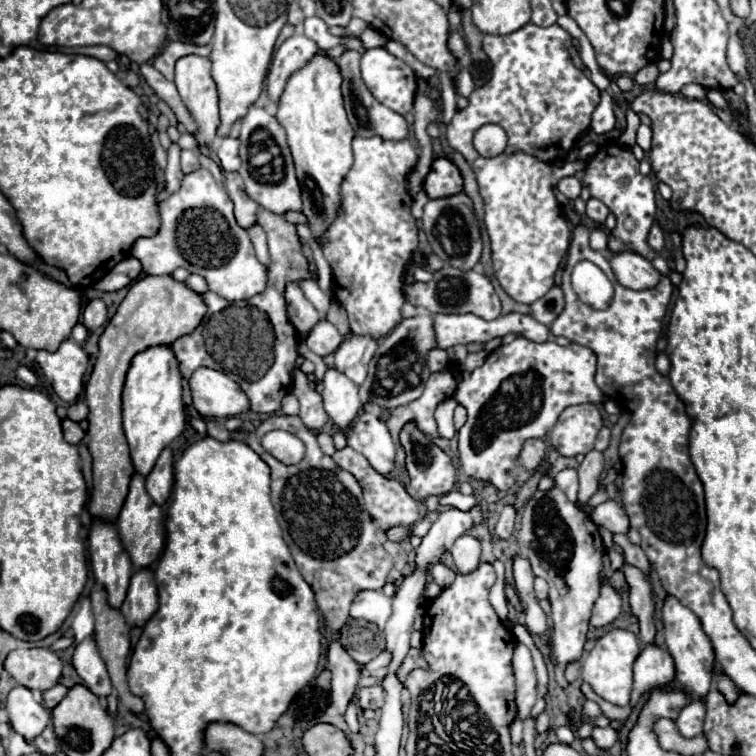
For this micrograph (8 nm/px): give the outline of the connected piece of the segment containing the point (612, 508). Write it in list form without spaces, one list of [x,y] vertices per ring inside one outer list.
[[[612,499],[600,503],[594,513],[592,513],[592,521],[596,525],[606,527],[610,533],[628,533],[628,515],[624,513],[624,507]]]

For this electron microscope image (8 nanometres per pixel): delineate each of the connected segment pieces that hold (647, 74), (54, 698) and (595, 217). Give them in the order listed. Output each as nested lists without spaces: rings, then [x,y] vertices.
[[[648,65],[634,79],[638,81],[638,85],[654,85],[656,77],[658,77],[658,69],[654,65]]]
[[[54,685],[52,689],[48,689],[44,695],[42,695],[42,701],[44,701],[44,705],[48,707],[48,709],[54,709],[64,697],[66,697],[66,693],[68,693],[68,687],[64,687],[64,685]]]
[[[590,197],[588,201],[586,201],[586,215],[590,217],[590,221],[594,221],[594,223],[604,223],[606,221],[606,215],[608,215],[608,207],[602,203],[602,201],[598,201],[598,199],[594,199],[594,197]]]

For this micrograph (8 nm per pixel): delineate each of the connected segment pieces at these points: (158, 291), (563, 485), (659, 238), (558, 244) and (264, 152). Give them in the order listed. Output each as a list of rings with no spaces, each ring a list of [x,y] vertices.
[[[146,275],[146,277],[138,279],[128,289],[128,295],[120,303],[116,315],[106,325],[106,329],[100,337],[100,351],[98,351],[96,365],[94,365],[92,375],[86,383],[86,403],[90,407],[90,415],[88,415],[88,423],[90,423],[90,427],[88,427],[88,449],[90,449],[92,459],[94,459],[94,489],[92,489],[90,513],[94,517],[100,517],[100,519],[106,519],[106,521],[116,521],[118,519],[118,513],[120,513],[120,509],[124,505],[124,499],[128,495],[130,477],[134,475],[134,465],[132,465],[128,443],[126,443],[124,429],[122,429],[122,403],[120,403],[126,371],[130,367],[132,357],[136,353],[152,347],[152,345],[162,345],[162,343],[170,345],[178,337],[192,333],[200,325],[204,313],[206,313],[206,303],[204,303],[202,295],[192,293],[192,289],[188,289],[182,281],[176,281],[172,275],[160,275],[160,277],[158,275]]]
[[[564,469],[564,471],[560,471],[554,481],[566,493],[566,497],[570,501],[576,501],[576,493],[578,493],[578,473],[576,473],[576,469]]]
[[[658,223],[652,225],[652,229],[650,229],[650,237],[648,237],[648,243],[650,243],[652,249],[662,251],[662,247],[664,247],[664,233],[662,233],[662,229],[660,229]]]
[[[500,153],[498,157],[478,157],[472,163],[472,169],[476,173],[478,185],[480,185],[480,195],[486,205],[486,229],[492,241],[492,263],[494,263],[494,273],[504,287],[504,291],[520,303],[534,303],[536,299],[544,297],[548,289],[554,287],[554,275],[556,269],[560,267],[562,257],[566,255],[570,247],[570,223],[564,217],[564,211],[554,195],[554,185],[568,175],[574,175],[584,169],[584,161],[572,161],[564,167],[556,167],[544,161],[538,161],[536,157],[528,153]]]
[[[250,107],[248,115],[242,119],[240,133],[240,159],[242,169],[240,175],[244,179],[246,193],[262,207],[272,213],[284,215],[286,211],[302,211],[302,195],[300,185],[294,173],[294,163],[290,157],[290,149],[286,143],[286,131],[276,121],[272,113],[260,107]]]

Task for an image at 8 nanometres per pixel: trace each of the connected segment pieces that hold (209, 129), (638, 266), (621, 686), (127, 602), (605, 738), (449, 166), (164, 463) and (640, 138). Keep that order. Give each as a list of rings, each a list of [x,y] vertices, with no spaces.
[[[184,55],[176,61],[176,79],[174,79],[180,97],[184,99],[186,107],[190,109],[192,117],[198,123],[198,133],[196,141],[200,145],[210,145],[216,137],[216,129],[220,125],[220,115],[218,115],[218,93],[216,93],[216,83],[212,81],[210,75],[210,59],[200,57],[200,55]]]
[[[618,253],[618,255],[610,255],[610,265],[612,271],[618,279],[620,285],[628,287],[628,289],[652,289],[658,285],[660,281],[660,273],[652,267],[652,263],[648,259],[644,259],[638,253]]]
[[[612,629],[606,635],[602,635],[596,643],[596,647],[584,655],[582,661],[582,679],[586,683],[590,683],[590,687],[594,689],[596,695],[600,695],[602,699],[614,703],[614,705],[628,705],[630,701],[630,693],[632,693],[632,663],[638,657],[640,647],[638,647],[638,639],[634,633],[626,631],[626,629]]]
[[[138,569],[132,573],[120,611],[130,625],[144,625],[152,617],[156,611],[156,581],[152,569]]]
[[[594,727],[594,731],[592,731],[592,739],[594,739],[594,743],[600,747],[600,749],[610,749],[614,743],[616,743],[616,739],[618,739],[618,733],[612,729],[612,727]]]
[[[440,157],[432,163],[432,169],[424,179],[424,189],[430,199],[456,195],[462,191],[462,175],[450,159]]]
[[[166,447],[154,469],[148,473],[146,477],[146,489],[150,493],[150,497],[154,499],[154,503],[158,505],[164,505],[172,493],[172,485],[174,485],[174,477],[172,477],[172,465],[174,465],[174,459],[172,459],[172,449]]]
[[[640,123],[638,133],[636,133],[636,145],[640,145],[644,151],[650,151],[650,141],[652,141],[652,129],[646,123]]]

